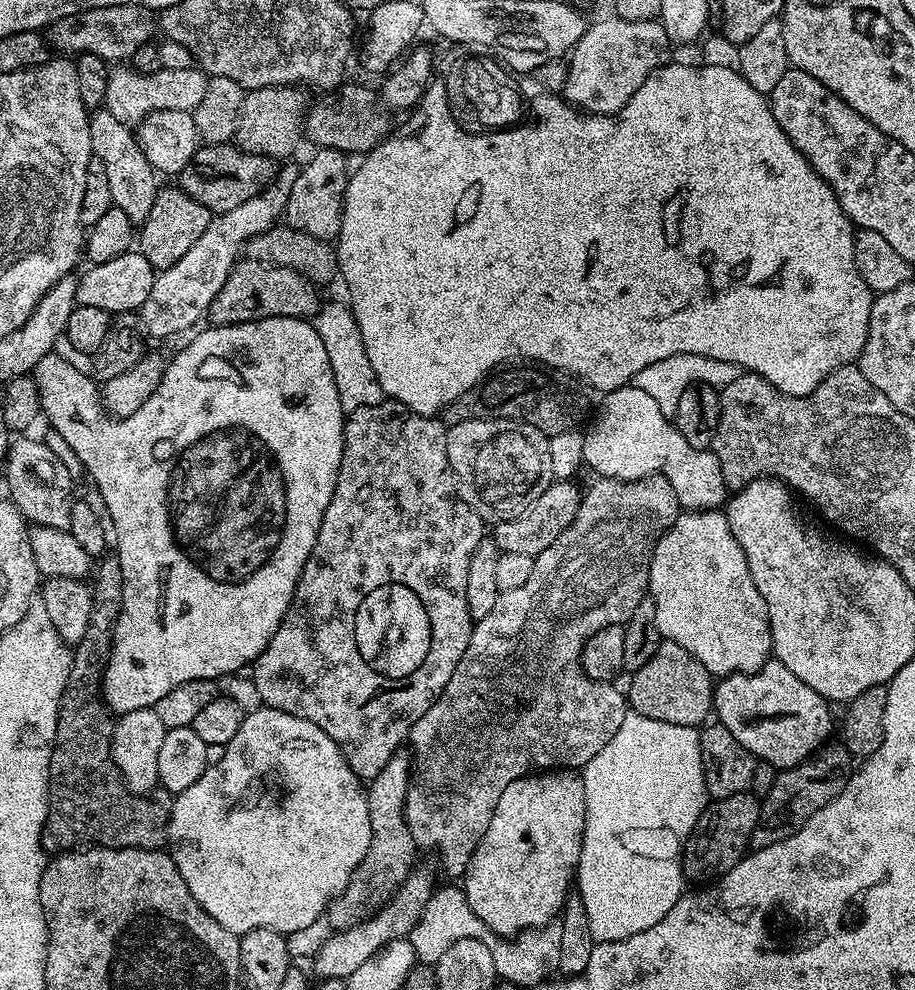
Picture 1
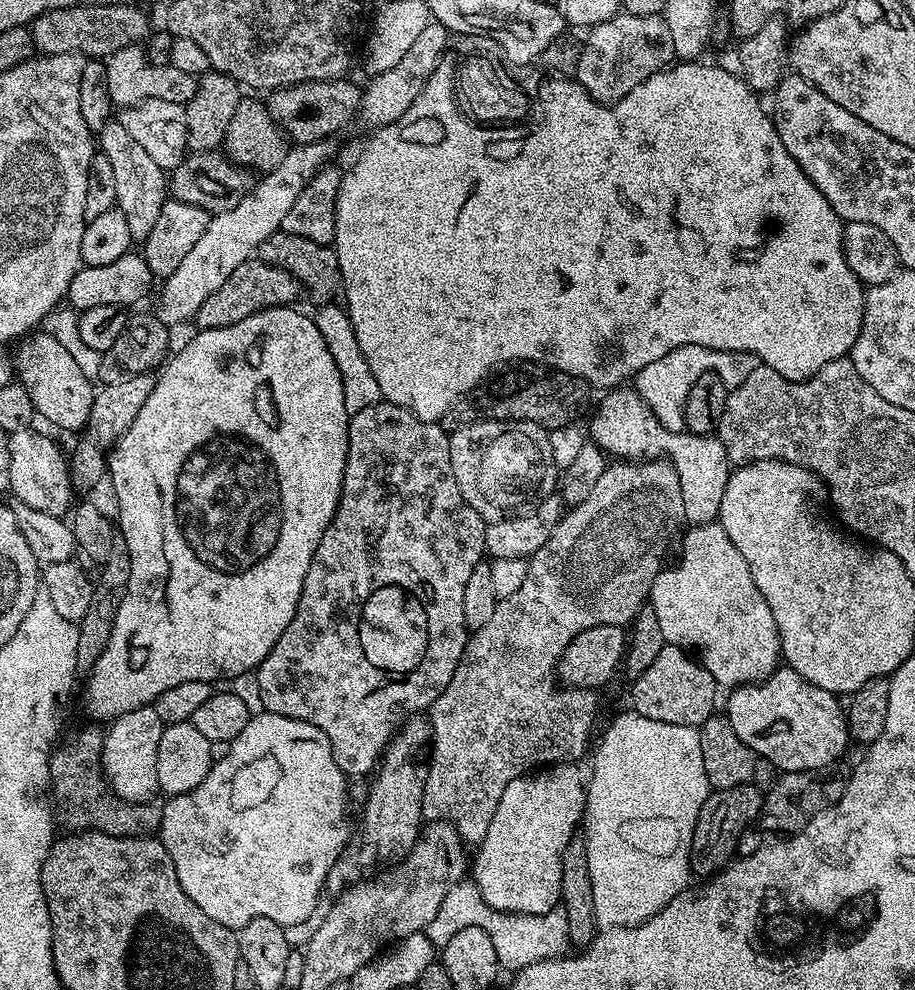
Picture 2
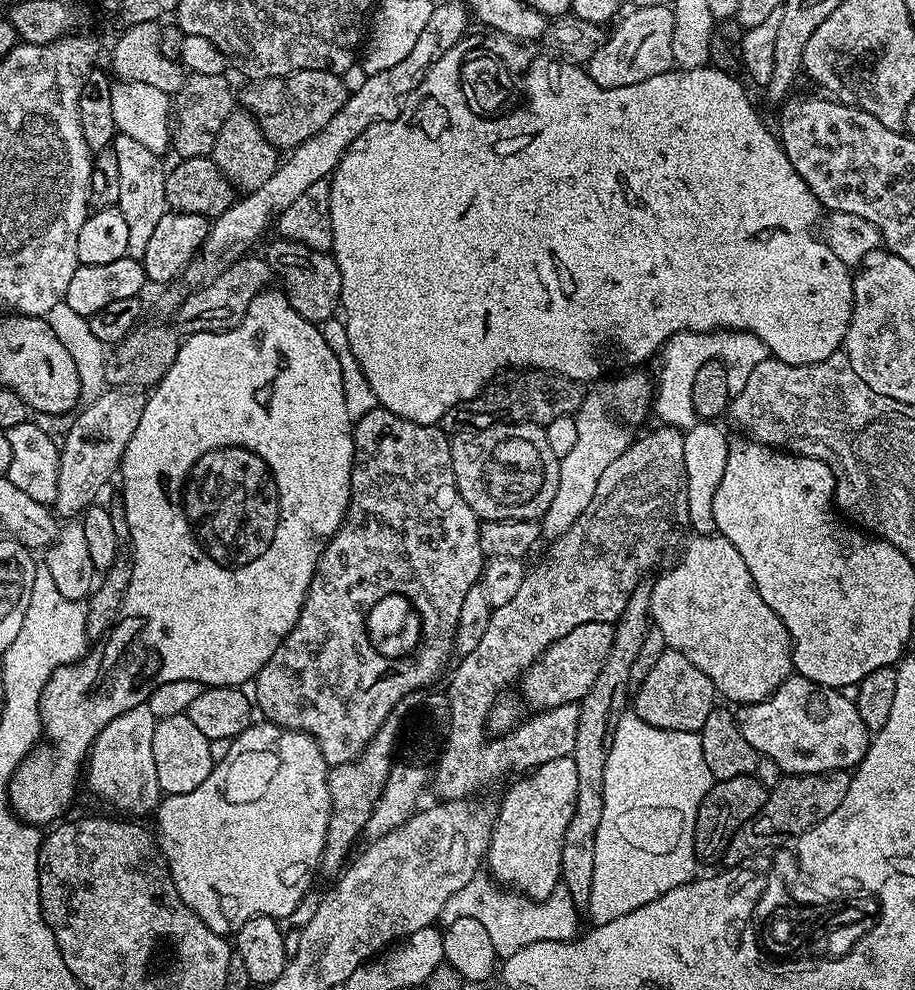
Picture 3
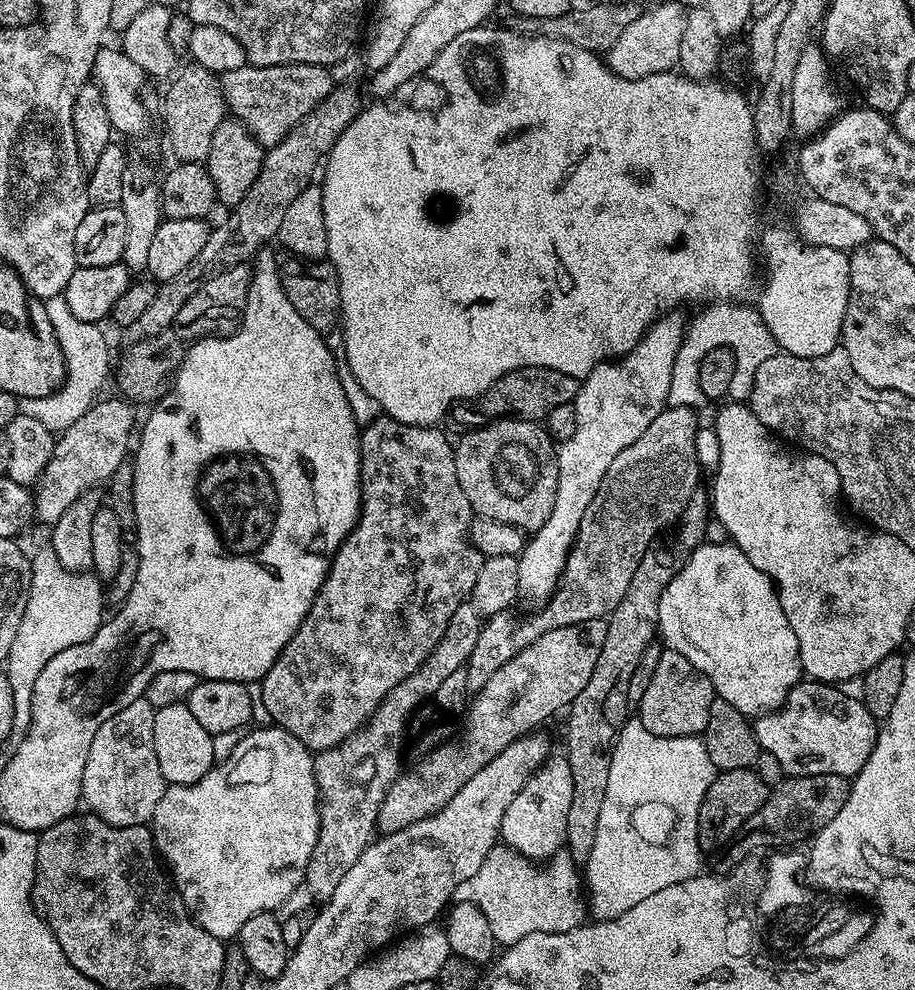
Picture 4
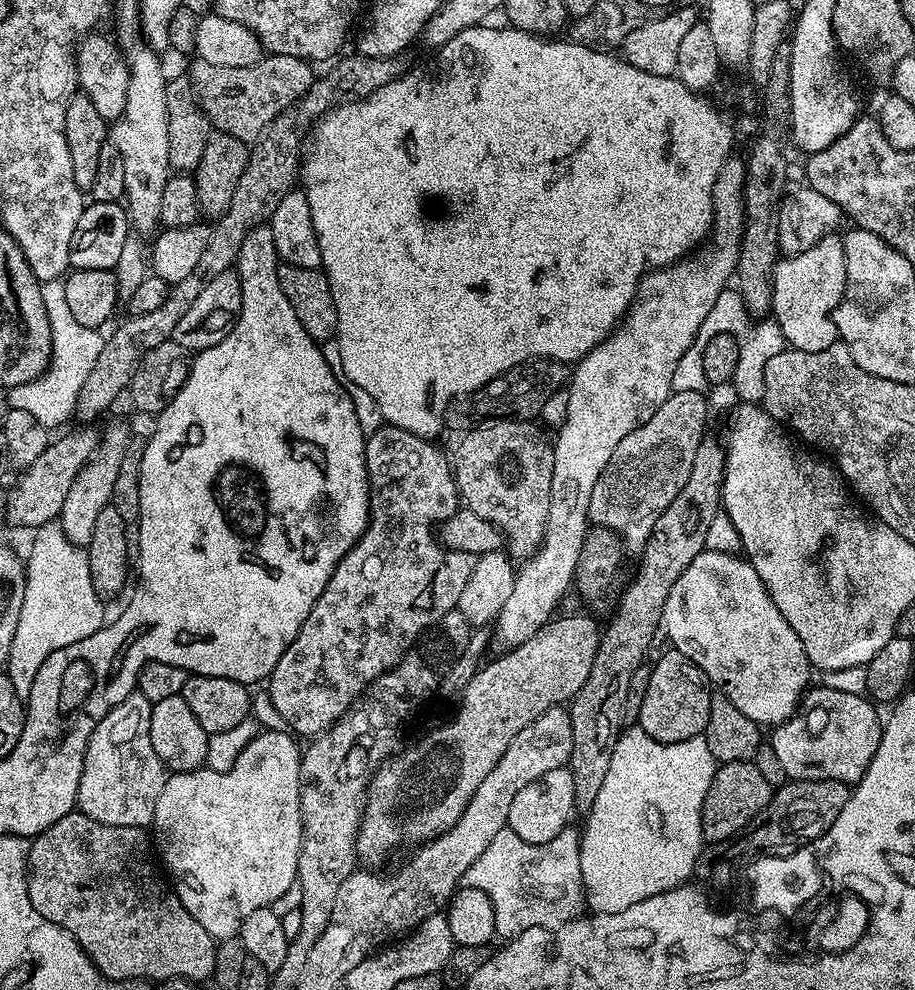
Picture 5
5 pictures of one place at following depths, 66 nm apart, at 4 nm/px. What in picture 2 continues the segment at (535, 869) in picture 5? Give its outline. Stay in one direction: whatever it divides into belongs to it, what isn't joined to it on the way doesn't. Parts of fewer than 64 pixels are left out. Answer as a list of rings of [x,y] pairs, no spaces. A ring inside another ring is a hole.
[[[461,882],[453,886],[442,898],[438,914],[428,923],[426,934],[434,946],[443,946],[466,926],[478,926],[490,934],[494,950],[505,969],[519,970],[539,960],[555,960],[569,951],[566,914],[563,907],[557,906],[541,916],[517,916],[506,912],[495,912],[482,898],[474,882]]]

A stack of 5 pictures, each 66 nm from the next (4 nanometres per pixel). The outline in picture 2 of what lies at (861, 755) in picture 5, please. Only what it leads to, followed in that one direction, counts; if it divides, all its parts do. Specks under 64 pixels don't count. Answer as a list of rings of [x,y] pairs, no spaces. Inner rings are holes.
[[[781,666],[760,683],[741,684],[739,688],[731,689],[727,696],[726,715],[730,726],[734,726],[734,734],[738,734],[759,759],[774,762],[781,773],[819,772],[831,768],[850,745],[846,709],[839,704],[837,693],[822,690],[822,686],[814,686],[814,682],[806,682],[806,678],[793,668]]]

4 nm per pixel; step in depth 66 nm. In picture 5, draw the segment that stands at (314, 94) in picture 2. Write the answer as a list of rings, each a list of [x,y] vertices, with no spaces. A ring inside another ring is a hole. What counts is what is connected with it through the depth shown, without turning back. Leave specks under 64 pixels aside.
[[[268,54],[252,68],[214,66],[199,58],[193,61],[192,69],[187,69],[186,75],[192,82],[200,108],[208,116],[209,125],[215,131],[230,134],[249,146],[264,135],[274,118],[306,95],[314,79],[313,65],[297,56]]]

